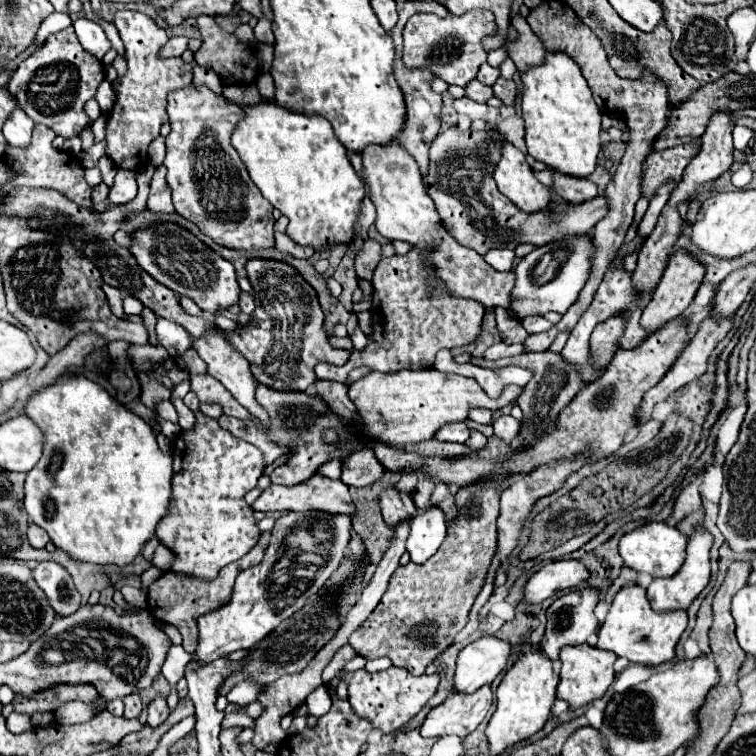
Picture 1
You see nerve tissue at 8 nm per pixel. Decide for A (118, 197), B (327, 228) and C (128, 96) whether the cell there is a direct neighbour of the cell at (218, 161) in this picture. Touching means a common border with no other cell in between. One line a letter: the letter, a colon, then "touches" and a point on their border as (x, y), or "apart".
A: apart
B: touches (245, 166)
C: touches (167, 96)

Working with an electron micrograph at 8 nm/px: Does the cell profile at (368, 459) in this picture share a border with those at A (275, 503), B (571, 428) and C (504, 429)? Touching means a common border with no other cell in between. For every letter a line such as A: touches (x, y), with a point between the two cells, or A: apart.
A: touches (344, 482)
B: touches (376, 456)
C: apart

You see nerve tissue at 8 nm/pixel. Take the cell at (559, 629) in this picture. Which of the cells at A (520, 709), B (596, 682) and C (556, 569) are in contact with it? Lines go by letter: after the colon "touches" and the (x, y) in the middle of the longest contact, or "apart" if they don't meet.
A: touches (547, 654)
B: touches (570, 644)
C: touches (570, 589)

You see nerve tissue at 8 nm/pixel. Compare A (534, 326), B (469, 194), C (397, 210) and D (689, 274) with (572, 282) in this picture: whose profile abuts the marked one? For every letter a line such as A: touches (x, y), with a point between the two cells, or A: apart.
A: touches (531, 315)
B: touches (563, 237)
C: touches (511, 290)
D: apart

